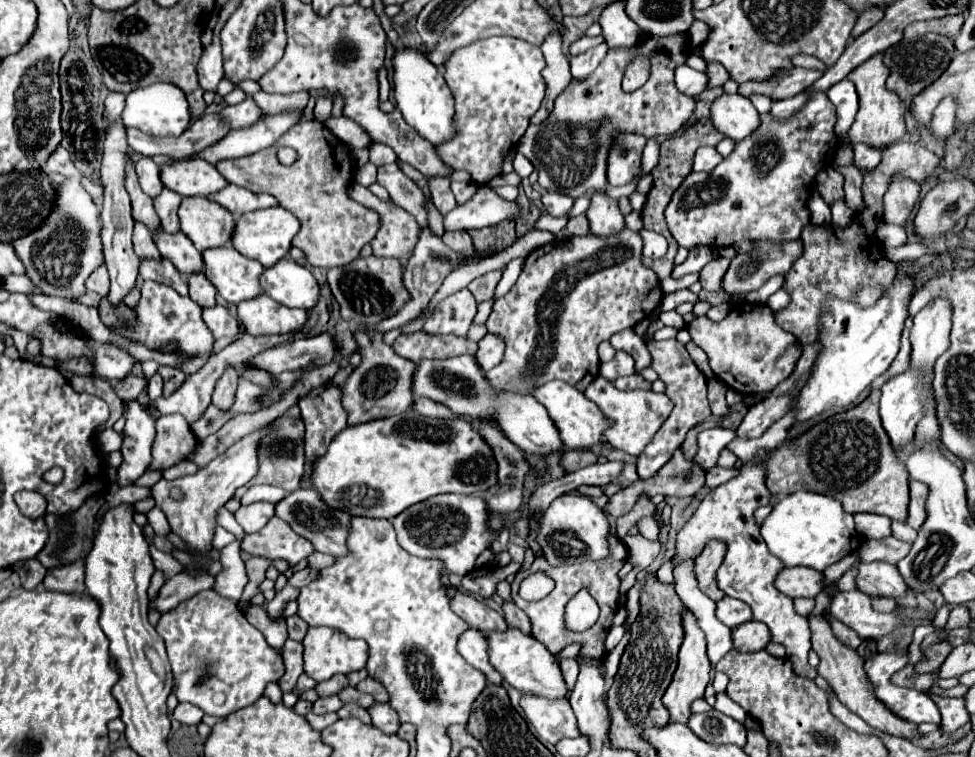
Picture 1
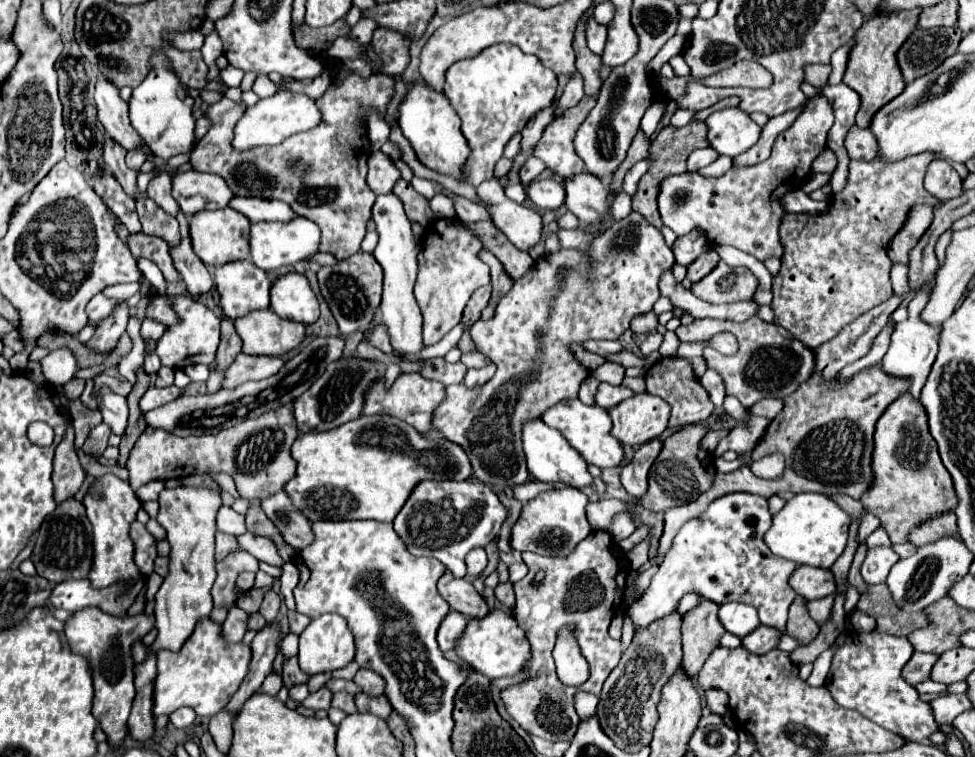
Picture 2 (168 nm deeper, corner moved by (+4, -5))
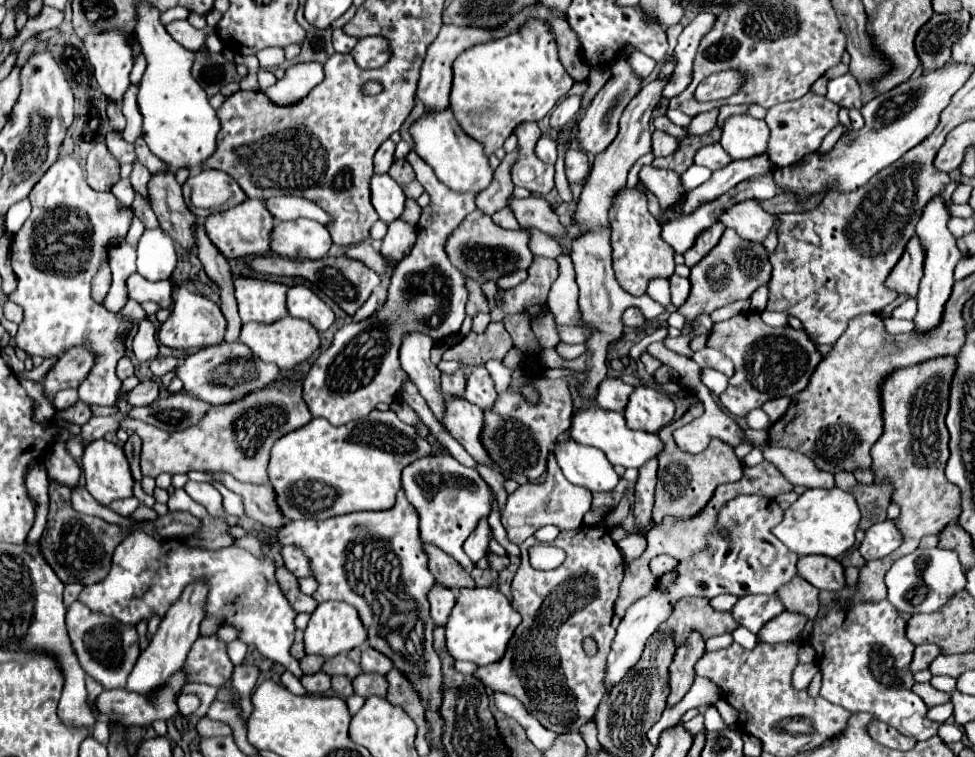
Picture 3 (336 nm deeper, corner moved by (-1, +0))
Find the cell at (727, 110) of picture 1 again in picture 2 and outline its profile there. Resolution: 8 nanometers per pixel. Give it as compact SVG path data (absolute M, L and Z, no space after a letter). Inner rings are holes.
M737 107L717 111L709 115L705 123L709 127L711 147L731 159L753 147L761 135L761 127L755 125L751 117Z

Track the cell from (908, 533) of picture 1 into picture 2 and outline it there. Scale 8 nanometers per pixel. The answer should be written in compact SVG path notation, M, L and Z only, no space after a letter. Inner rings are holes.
M877 527L869 537L867 537L867 545L869 547L875 547L875 545L891 545L889 537L887 537L887 531L883 527Z

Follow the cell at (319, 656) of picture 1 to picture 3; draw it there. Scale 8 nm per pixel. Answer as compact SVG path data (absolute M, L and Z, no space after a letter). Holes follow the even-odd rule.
M328 600L318 604L318 608L312 612L308 628L304 630L304 650L306 654L316 654L322 658L334 658L338 654L346 654L352 648L358 648L366 642L366 630L358 618L356 608L352 608L346 602Z

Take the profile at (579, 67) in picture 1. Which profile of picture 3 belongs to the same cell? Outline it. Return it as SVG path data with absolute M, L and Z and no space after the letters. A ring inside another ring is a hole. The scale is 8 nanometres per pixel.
M568 94L554 110L552 110L552 116L550 116L550 126L560 130L560 126L564 126L580 108L580 96L574 96L574 94Z

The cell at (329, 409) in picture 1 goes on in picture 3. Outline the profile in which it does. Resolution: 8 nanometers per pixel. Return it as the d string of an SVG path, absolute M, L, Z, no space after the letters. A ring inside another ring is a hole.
M416 152L408 154L408 162L416 172L418 182L430 194L430 206L422 208L422 216L416 226L416 244L412 252L396 266L388 286L388 300L378 308L378 312L364 322L350 322L342 326L334 334L328 350L318 356L312 370L304 378L302 398L308 404L308 410L312 416L322 416L336 426L358 420L374 410L376 404L390 404L396 398L404 382L398 360L404 332L418 330L428 334L438 344L456 334L466 318L466 276L450 262L446 242L456 226L460 226L462 220L476 210L476 194L462 194L444 186L436 178L434 170Z

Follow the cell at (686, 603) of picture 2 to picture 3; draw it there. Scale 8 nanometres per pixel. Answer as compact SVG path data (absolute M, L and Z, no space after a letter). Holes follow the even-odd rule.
M724 594L710 599L710 605L718 611L730 611L738 598L731 594Z

